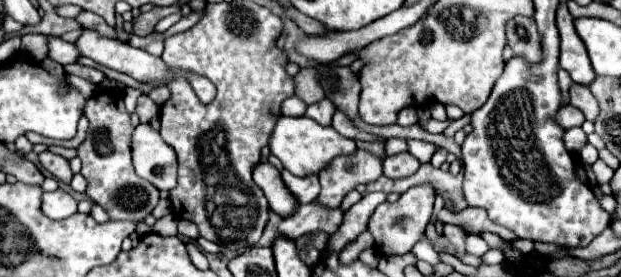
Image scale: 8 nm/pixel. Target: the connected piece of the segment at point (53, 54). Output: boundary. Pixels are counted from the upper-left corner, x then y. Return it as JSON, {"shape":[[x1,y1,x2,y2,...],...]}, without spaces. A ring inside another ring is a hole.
{"shape":[[47,36,47,56,51,60,67,66,67,64,77,62,79,52,77,52,77,48,73,44,69,44,69,42,65,42,65,40,57,38,57,36]]}

